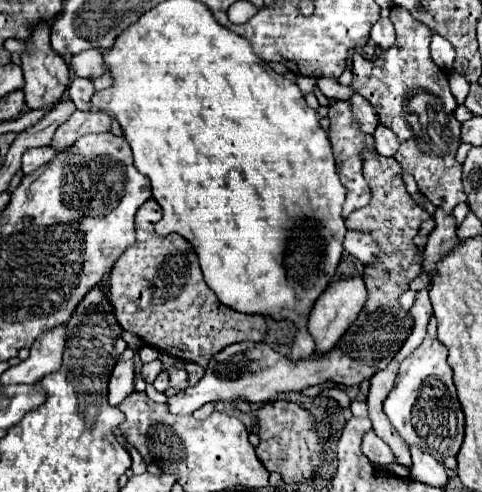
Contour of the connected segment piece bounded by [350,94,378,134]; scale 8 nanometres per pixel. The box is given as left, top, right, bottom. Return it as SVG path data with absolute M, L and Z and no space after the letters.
M354 94L350 98L350 102L352 102L352 108L354 108L354 118L360 122L360 128L364 132L372 134L378 126L378 116L376 116L372 104L368 104L368 100L364 100L360 94Z

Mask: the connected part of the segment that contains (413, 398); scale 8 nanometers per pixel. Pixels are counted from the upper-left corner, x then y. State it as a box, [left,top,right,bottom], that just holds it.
[384,338,464,454]

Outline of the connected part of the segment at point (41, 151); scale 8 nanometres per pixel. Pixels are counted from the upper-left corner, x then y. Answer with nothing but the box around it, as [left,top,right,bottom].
[22,146,56,174]

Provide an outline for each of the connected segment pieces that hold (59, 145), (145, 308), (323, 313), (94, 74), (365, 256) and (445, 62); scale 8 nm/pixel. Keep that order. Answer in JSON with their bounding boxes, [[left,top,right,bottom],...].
[[52,110,112,152],[110,198,266,368],[308,278,366,356],[70,50,106,80],[344,230,380,266],[430,32,454,70]]

